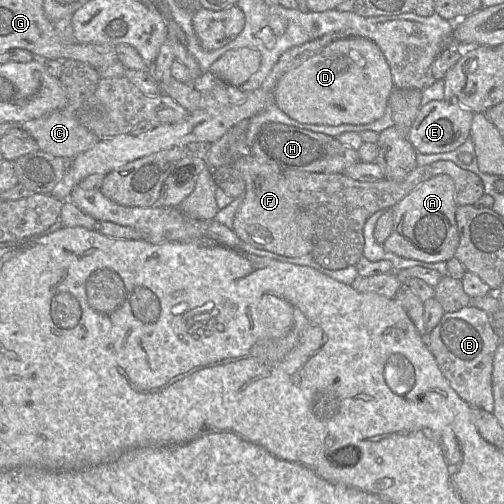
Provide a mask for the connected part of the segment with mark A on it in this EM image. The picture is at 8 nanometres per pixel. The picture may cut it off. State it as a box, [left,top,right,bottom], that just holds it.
[382,174,459,262]

